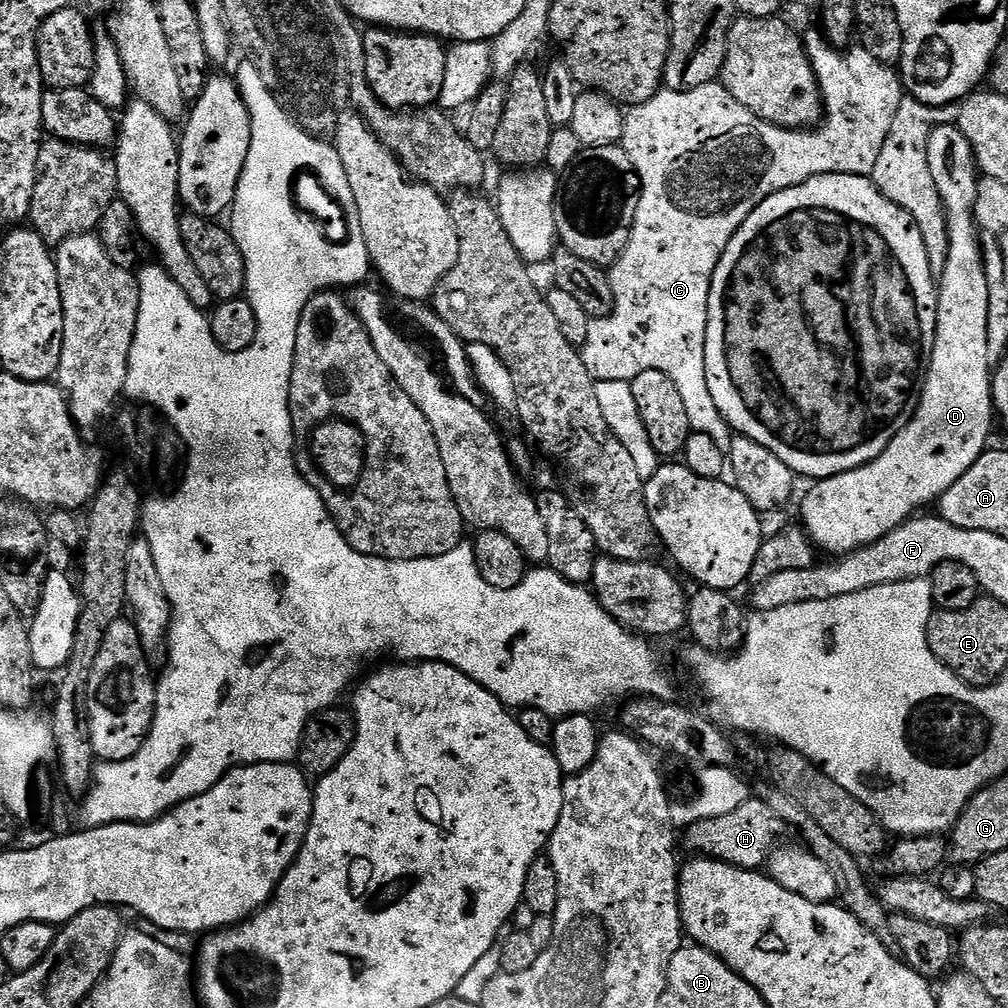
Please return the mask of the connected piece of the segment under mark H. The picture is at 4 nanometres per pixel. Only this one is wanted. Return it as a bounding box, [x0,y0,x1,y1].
[688,798,785,869]

